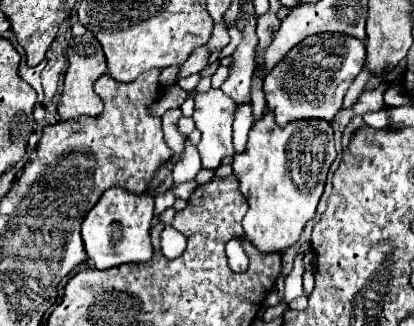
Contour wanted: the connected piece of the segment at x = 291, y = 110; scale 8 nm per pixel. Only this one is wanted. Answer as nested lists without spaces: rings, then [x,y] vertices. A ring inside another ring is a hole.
[[[318,33],[306,37],[302,43],[292,47],[288,55],[278,61],[270,75],[264,77],[264,95],[266,109],[274,113],[278,127],[284,127],[292,121],[310,121],[324,119],[332,123],[334,115],[342,107],[342,99],[358,77],[366,63],[364,41],[352,35],[338,33]]]

